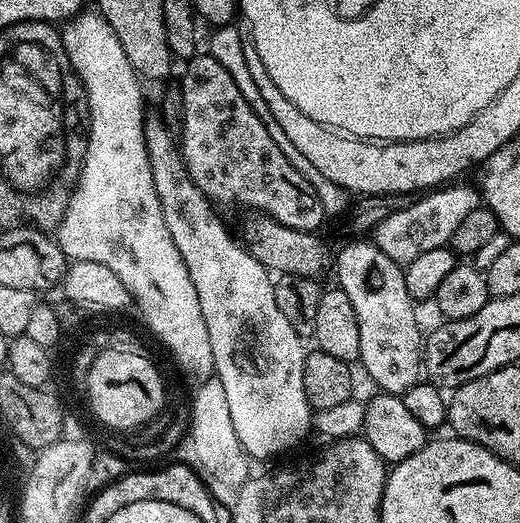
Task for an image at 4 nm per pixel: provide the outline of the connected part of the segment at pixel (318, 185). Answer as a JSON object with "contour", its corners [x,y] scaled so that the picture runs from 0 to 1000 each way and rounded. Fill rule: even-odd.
{"contour":[[[450,46],[421,48],[410,61],[413,63],[404,73],[404,92],[400,92],[402,105],[410,107],[415,117],[425,119],[435,138],[450,151],[452,163],[465,174],[465,184],[473,189],[473,195],[479,197],[483,210],[487,210],[488,218],[496,220],[498,229],[512,241],[512,249],[517,250],[519,264],[525,264],[527,275],[535,279],[542,294],[550,296],[550,306],[596,348],[596,356],[604,356],[604,363],[619,386],[625,407],[629,407],[633,415],[650,411],[652,405],[667,394],[669,382],[673,382],[671,369],[663,367],[660,359],[652,359],[642,348],[619,340],[619,333],[590,308],[590,300],[577,294],[575,289],[567,285],[567,277],[560,275],[558,264],[546,254],[542,241],[527,231],[527,218],[521,216],[519,203],[506,193],[504,180],[498,178],[496,164],[490,163],[488,149],[481,143],[481,130],[473,122],[473,111],[465,98],[460,52]]]}

